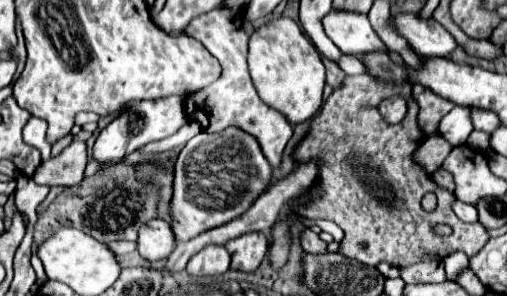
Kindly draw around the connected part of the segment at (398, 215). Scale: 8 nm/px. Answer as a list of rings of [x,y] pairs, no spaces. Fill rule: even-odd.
[[[365,73],[355,75],[355,77],[345,77],[341,87],[329,95],[323,109],[313,117],[307,135],[293,149],[293,159],[297,163],[309,163],[315,159],[319,165],[319,171],[317,171],[315,185],[305,189],[299,197],[291,199],[289,207],[295,209],[299,215],[313,219],[313,221],[317,221],[317,219],[335,221],[345,231],[341,253],[345,257],[357,259],[365,265],[377,265],[379,261],[387,261],[393,267],[407,267],[407,265],[425,261],[427,257],[441,261],[443,257],[447,257],[453,251],[463,251],[467,255],[475,255],[489,239],[487,229],[481,223],[463,223],[461,219],[457,219],[457,215],[451,211],[451,203],[455,201],[455,195],[445,189],[439,189],[431,181],[431,177],[419,165],[415,165],[411,161],[413,151],[423,143],[423,139],[425,139],[425,135],[419,131],[419,125],[417,125],[417,103],[413,101],[409,83],[383,85],[381,81],[377,81]],[[393,95],[399,95],[407,101],[407,115],[397,125],[385,123],[385,119],[381,117],[381,113],[377,109],[377,105],[383,99],[393,97]],[[425,193],[437,195],[437,207],[433,211],[425,211],[421,207],[421,199]],[[309,195],[313,199],[305,203],[305,199]],[[437,225],[449,225],[453,229],[453,233],[449,237],[441,237],[435,233]]]

